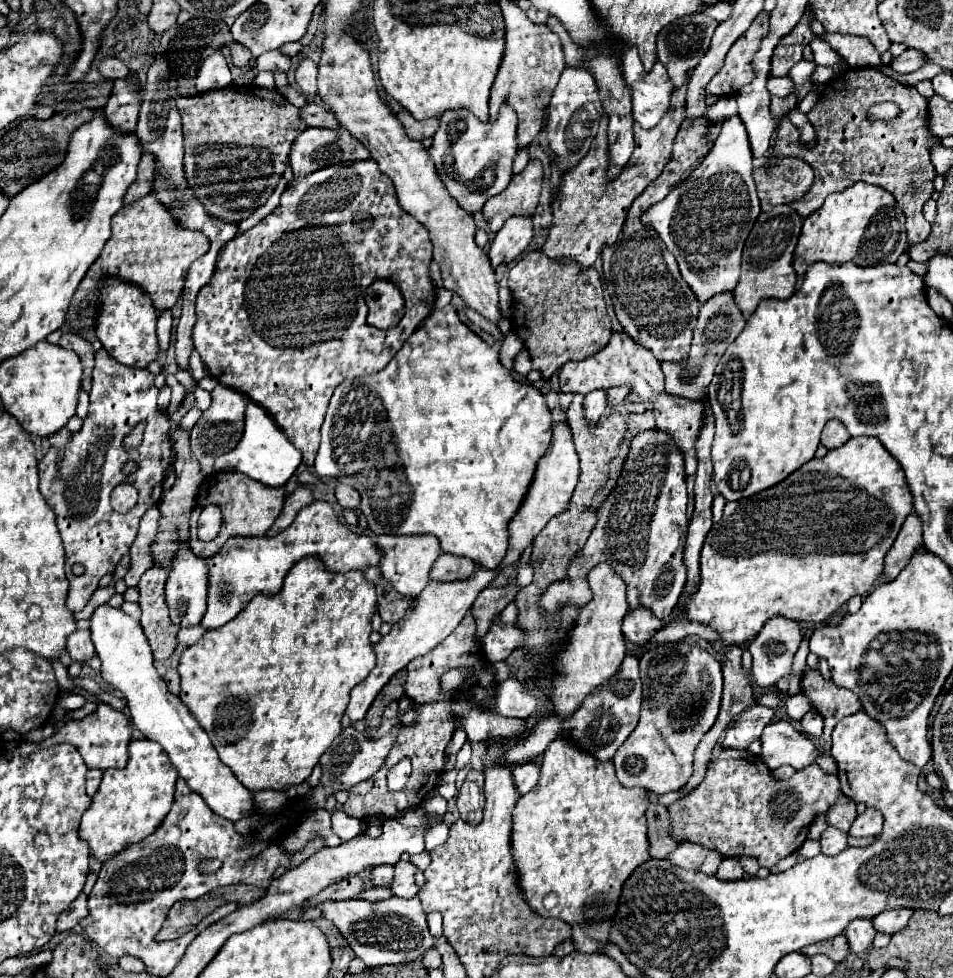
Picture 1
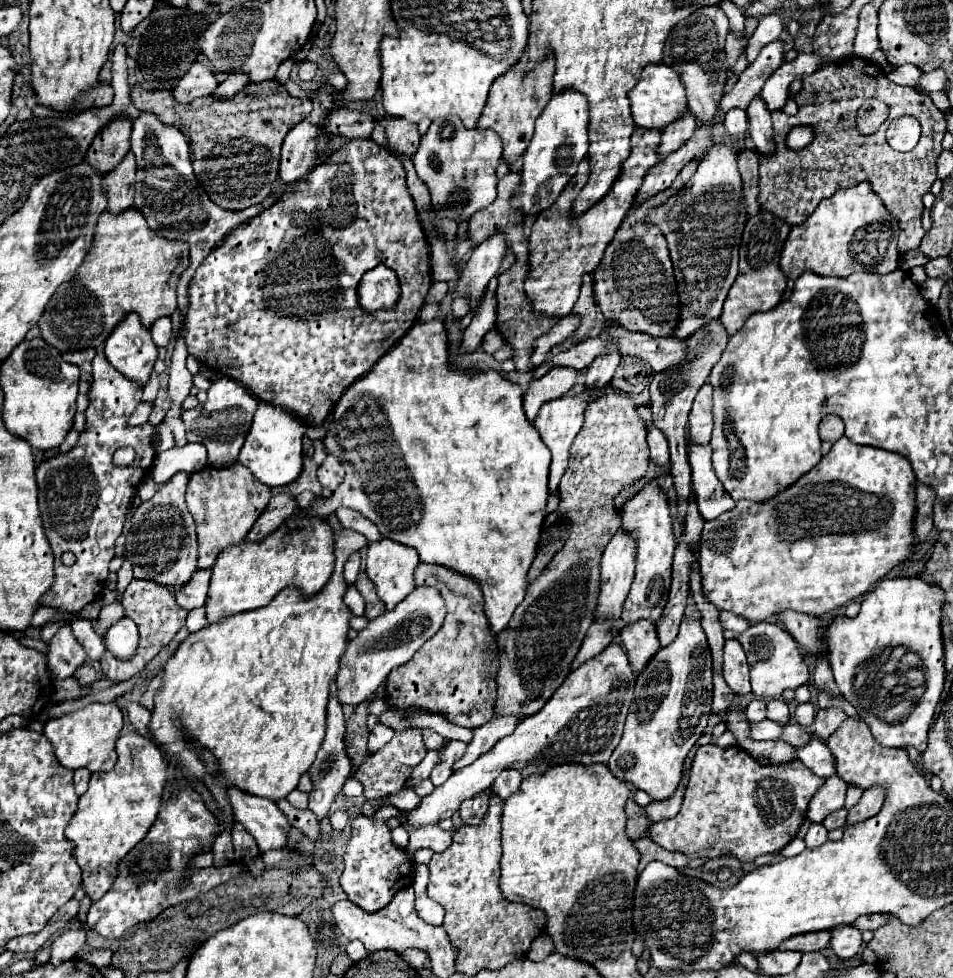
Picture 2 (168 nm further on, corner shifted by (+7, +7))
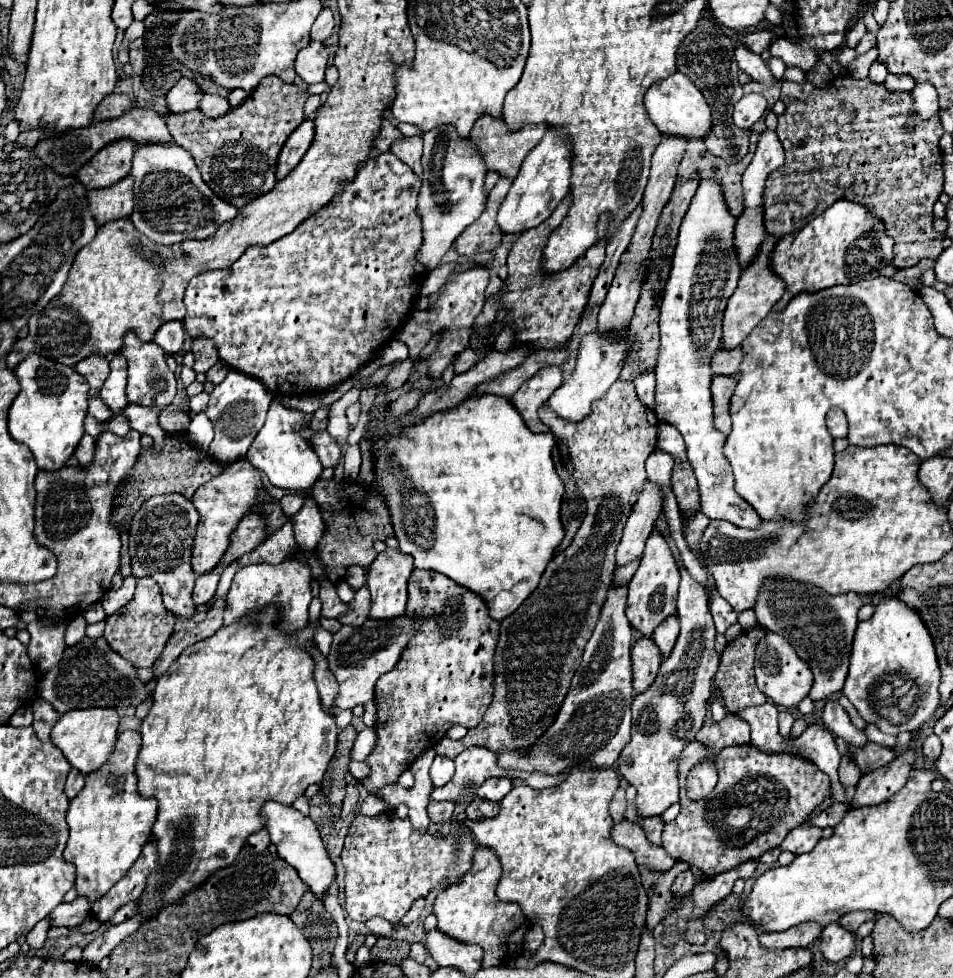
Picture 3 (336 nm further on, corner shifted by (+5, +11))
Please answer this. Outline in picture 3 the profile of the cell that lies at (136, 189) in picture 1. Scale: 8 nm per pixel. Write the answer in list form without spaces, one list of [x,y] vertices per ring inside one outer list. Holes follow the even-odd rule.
[[[129,174],[105,190],[89,190],[89,204],[97,224],[127,218],[133,212],[133,176]]]

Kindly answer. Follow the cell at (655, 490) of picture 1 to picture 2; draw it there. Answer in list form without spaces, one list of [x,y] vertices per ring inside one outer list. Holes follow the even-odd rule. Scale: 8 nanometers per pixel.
[[[651,482],[645,490],[641,490],[633,500],[629,500],[623,506],[619,516],[621,516],[621,526],[637,536],[637,570],[629,596],[621,608],[621,620],[625,624],[633,624],[639,620],[657,622],[667,604],[669,586],[671,586],[671,562],[675,552],[673,524],[671,524],[671,510],[667,504],[667,496],[657,488],[657,482]]]

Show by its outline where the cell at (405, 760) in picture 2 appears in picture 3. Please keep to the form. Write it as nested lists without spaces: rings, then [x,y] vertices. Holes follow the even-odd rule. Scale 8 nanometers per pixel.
[[[353,760],[353,762],[349,764],[349,772],[353,774],[353,778],[357,778],[357,780],[361,782],[361,780],[365,780],[365,778],[371,774],[371,766],[369,766],[367,762],[355,762],[355,760]]]

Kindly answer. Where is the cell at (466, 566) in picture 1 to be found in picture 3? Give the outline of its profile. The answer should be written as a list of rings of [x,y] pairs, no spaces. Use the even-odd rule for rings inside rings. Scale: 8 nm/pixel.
[[[415,570],[409,578],[407,614],[419,614],[427,620],[397,666],[377,680],[377,746],[367,758],[373,768],[363,780],[367,792],[395,784],[407,764],[423,750],[437,746],[451,726],[477,726],[493,702],[493,656],[499,622],[489,618],[487,602],[441,572]]]

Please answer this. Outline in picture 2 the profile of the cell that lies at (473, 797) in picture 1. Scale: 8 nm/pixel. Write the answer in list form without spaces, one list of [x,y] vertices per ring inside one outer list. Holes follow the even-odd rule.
[[[479,792],[477,796],[473,796],[471,800],[465,800],[459,808],[459,816],[463,818],[465,824],[469,826],[477,826],[483,816],[487,814],[489,808],[489,794],[487,792]]]

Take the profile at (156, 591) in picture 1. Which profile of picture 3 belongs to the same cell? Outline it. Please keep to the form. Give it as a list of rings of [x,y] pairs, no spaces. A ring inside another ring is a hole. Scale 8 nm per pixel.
[[[139,578],[133,600],[125,604],[119,612],[105,618],[105,640],[119,656],[129,660],[135,668],[151,668],[153,660],[161,656],[165,642],[173,634],[175,622],[177,616],[163,606],[159,584],[149,578]]]

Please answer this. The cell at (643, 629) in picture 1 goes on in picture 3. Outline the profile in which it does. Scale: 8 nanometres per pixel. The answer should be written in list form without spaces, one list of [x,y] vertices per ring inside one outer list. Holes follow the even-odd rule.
[[[641,636],[631,648],[631,664],[633,664],[633,688],[635,692],[643,692],[657,676],[657,668],[661,664],[661,652],[657,644],[649,636]]]

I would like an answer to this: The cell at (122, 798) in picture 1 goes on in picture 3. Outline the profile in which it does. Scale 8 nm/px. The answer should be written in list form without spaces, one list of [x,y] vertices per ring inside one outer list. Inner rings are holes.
[[[125,730],[119,734],[113,756],[97,772],[87,774],[85,788],[71,800],[67,810],[69,840],[65,860],[77,866],[75,888],[91,902],[107,894],[139,858],[143,844],[151,838],[157,816],[157,800],[145,798],[137,790],[135,762],[141,748],[141,734]]]

